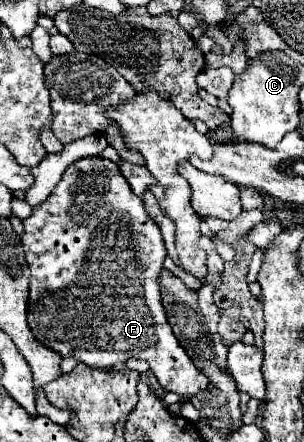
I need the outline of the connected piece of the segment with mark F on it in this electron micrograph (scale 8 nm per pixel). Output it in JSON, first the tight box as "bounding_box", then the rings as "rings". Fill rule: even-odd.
{"bounding_box":[21,157,207,401],"rings":[[[87,157],[87,159],[79,159],[77,163],[69,165],[67,171],[63,173],[61,181],[57,183],[57,187],[51,191],[51,195],[33,209],[31,217],[23,221],[25,233],[21,237],[23,249],[25,249],[25,259],[29,263],[31,269],[31,281],[29,281],[29,327],[33,331],[33,335],[47,345],[49,349],[61,353],[63,357],[75,357],[77,361],[93,367],[93,369],[103,369],[103,367],[115,367],[115,365],[123,365],[127,359],[143,359],[149,363],[153,375],[157,377],[157,381],[161,383],[161,387],[165,391],[173,391],[181,397],[181,401],[189,401],[191,397],[195,397],[197,393],[207,389],[207,377],[195,367],[195,363],[191,361],[191,357],[185,353],[185,349],[179,345],[179,341],[175,339],[171,325],[167,323],[163,305],[161,305],[161,295],[159,295],[159,271],[163,267],[163,259],[167,255],[165,245],[163,245],[163,237],[159,233],[159,227],[151,221],[151,217],[147,215],[143,201],[129,189],[129,183],[125,181],[125,177],[121,175],[119,167],[111,161],[99,159],[99,157]]]}

